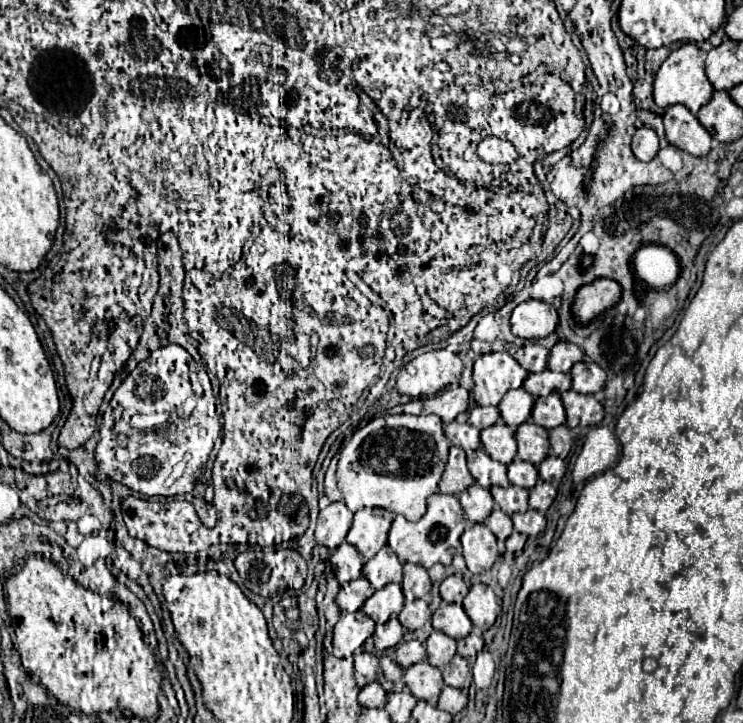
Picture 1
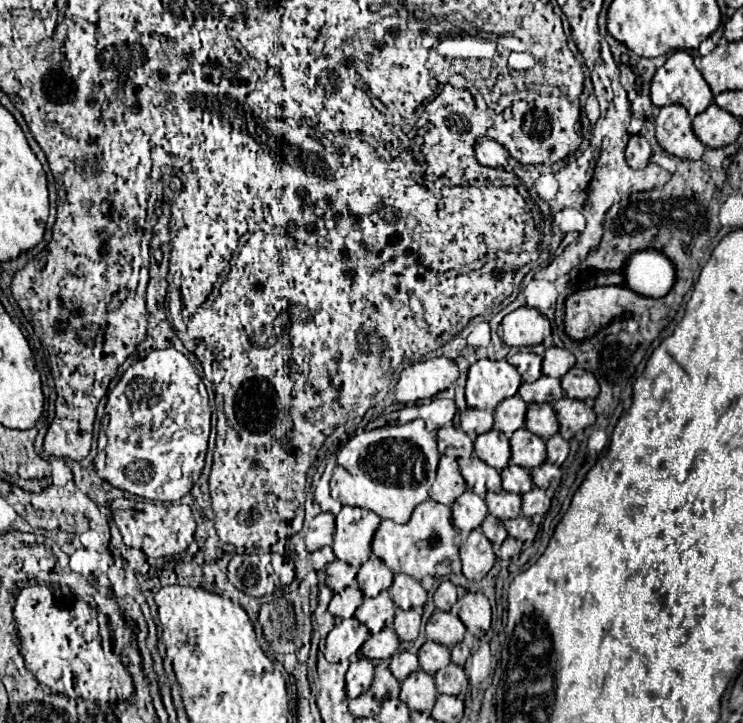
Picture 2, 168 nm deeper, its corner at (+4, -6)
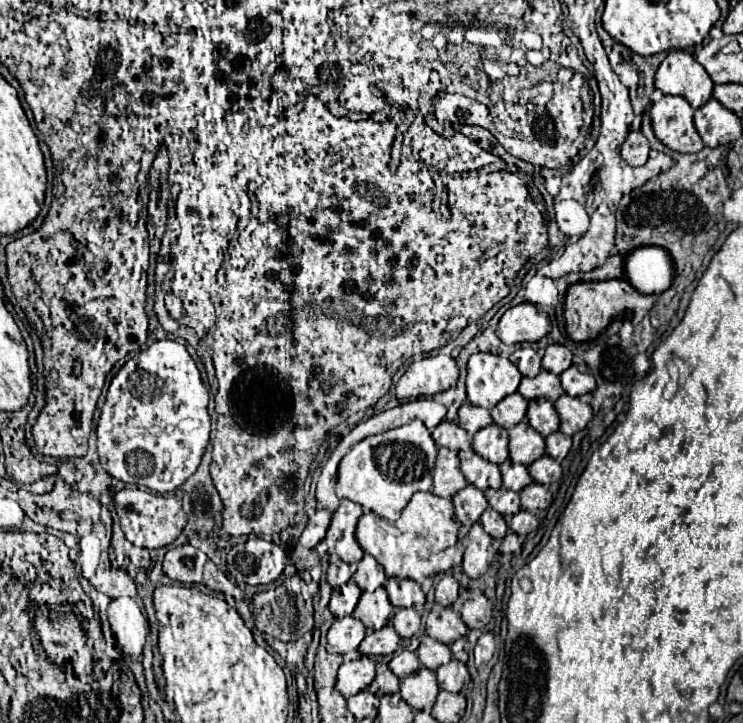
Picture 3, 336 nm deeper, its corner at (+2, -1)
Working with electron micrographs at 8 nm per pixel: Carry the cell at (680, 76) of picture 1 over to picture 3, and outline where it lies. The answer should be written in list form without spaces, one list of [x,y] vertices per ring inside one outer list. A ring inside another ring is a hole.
[[[670,50],[656,72],[656,88],[664,94],[686,98],[696,110],[710,100],[714,82],[692,54],[684,50]]]

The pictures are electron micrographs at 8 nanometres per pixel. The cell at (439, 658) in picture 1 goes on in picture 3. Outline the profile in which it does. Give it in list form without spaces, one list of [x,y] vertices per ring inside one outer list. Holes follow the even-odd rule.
[[[422,636],[420,638],[420,646],[418,646],[418,658],[420,662],[428,668],[428,670],[436,670],[438,666],[446,664],[452,660],[452,652],[446,644],[432,640],[430,636]]]

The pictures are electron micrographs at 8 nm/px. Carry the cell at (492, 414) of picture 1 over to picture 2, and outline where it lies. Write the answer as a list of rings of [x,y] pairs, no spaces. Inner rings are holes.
[[[466,409],[460,413],[460,427],[466,431],[466,435],[474,441],[478,435],[490,431],[494,425],[494,417],[488,411],[480,409]]]

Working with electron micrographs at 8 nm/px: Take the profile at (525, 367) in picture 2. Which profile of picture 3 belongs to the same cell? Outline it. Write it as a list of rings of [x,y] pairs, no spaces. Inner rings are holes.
[[[522,346],[516,352],[512,352],[510,360],[516,364],[516,368],[520,370],[520,374],[528,376],[528,378],[534,378],[542,370],[542,366],[540,366],[540,360],[542,360],[540,354],[534,348],[530,348],[530,346]]]

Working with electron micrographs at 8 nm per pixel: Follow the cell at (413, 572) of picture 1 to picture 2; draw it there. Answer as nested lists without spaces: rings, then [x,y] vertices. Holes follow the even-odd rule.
[[[396,575],[394,583],[390,587],[392,599],[400,609],[412,609],[412,607],[422,607],[426,601],[426,591],[420,585],[420,581],[412,579],[410,575]]]

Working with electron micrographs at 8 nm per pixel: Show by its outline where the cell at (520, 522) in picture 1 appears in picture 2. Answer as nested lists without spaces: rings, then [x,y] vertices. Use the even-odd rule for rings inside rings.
[[[528,517],[510,519],[504,525],[506,525],[508,535],[518,539],[518,541],[532,541],[536,537],[536,533],[538,533],[538,525],[532,519],[528,519]]]

